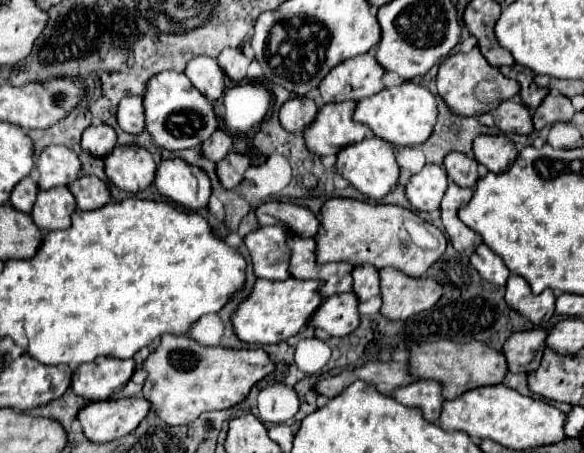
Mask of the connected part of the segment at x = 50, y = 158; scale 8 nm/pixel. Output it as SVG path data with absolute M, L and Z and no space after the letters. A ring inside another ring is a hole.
M46 147L36 163L36 169L40 173L38 185L40 189L52 189L52 187L66 187L76 177L82 175L82 163L76 155L76 151L68 147Z

